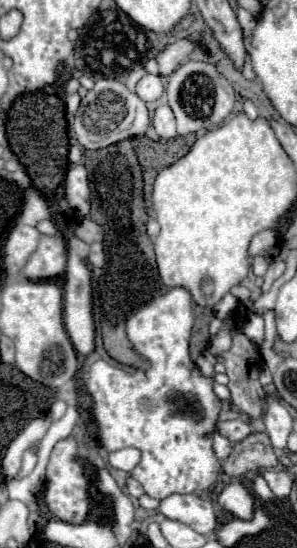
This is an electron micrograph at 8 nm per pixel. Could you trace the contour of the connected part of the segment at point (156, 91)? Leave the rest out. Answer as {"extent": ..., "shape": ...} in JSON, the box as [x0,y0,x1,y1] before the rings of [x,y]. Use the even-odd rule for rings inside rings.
{"extent":[136,74,164,102],"shape":[[[146,74],[138,86],[136,86],[136,94],[144,100],[144,102],[156,102],[162,98],[164,94],[164,86],[162,86],[162,80],[158,76],[152,76],[152,74]]]}

